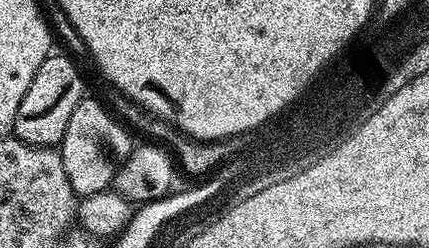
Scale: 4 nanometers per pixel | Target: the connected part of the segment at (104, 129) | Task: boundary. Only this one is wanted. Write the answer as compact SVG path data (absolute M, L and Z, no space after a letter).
M86 96L80 104L76 104L76 112L72 112L68 119L68 128L64 128L60 143L68 184L72 184L74 193L78 196L111 189L118 167L126 161L132 149L131 131L101 101L99 102Z

